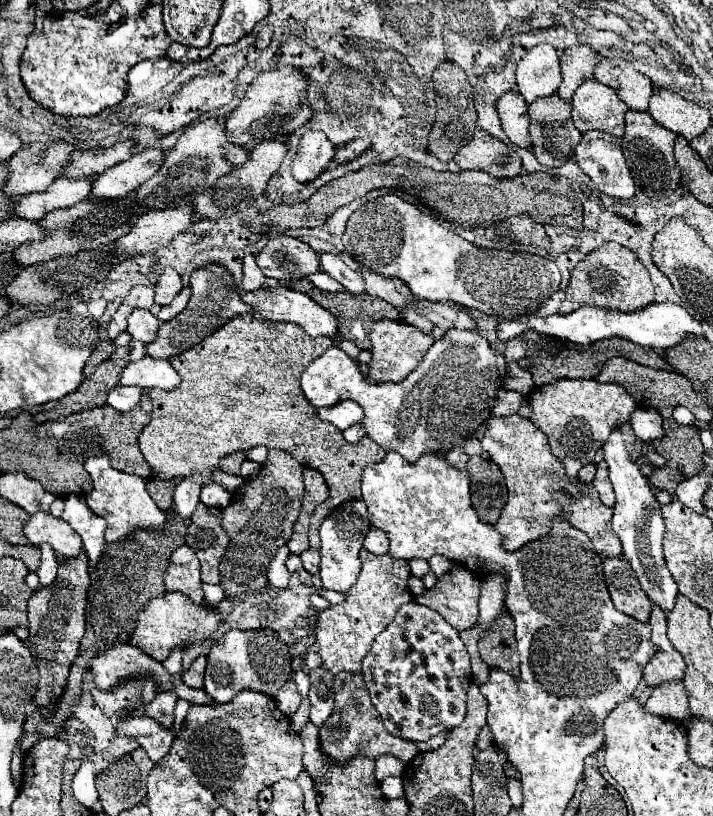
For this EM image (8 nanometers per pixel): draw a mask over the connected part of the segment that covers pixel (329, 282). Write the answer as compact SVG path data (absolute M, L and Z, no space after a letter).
M315 272L315 274L309 276L309 280L311 280L319 290L325 290L325 292L341 292L341 290L343 290L343 286L341 286L337 280L333 280L329 274L325 274L325 272Z

